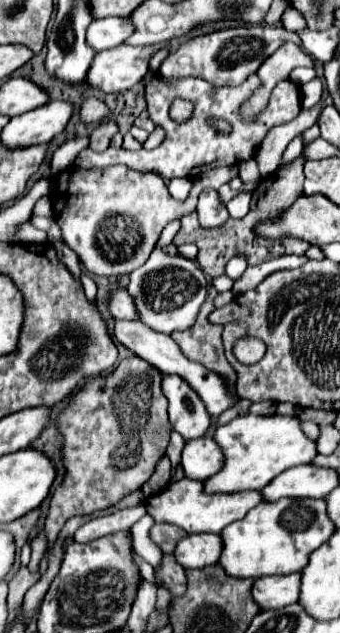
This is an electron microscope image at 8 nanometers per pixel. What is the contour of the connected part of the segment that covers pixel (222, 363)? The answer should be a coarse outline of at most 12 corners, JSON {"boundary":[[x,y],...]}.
{"boundary":[[211,289],[195,325],[175,331],[173,341],[187,359],[219,373],[235,385],[219,337],[223,327],[207,319],[213,311]]}

